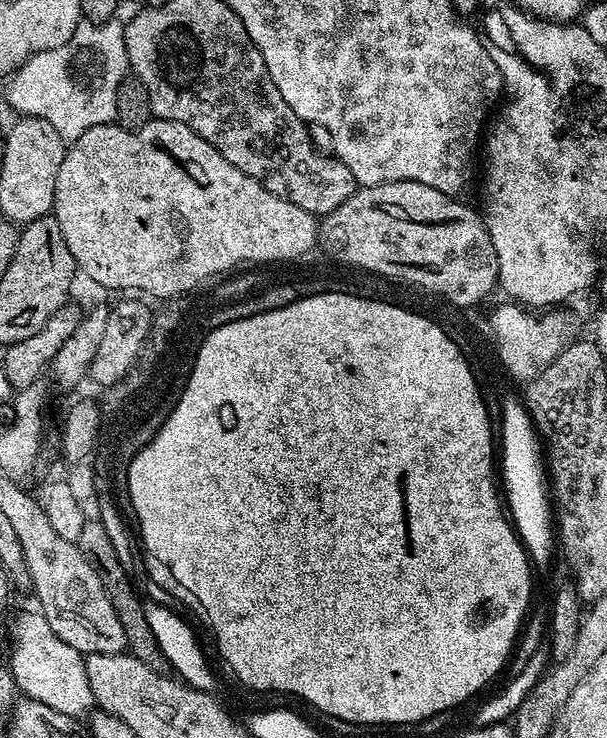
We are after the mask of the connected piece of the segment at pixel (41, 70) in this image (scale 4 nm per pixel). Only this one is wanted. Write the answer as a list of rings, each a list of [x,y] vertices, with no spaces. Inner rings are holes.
[[[119,19],[108,20],[104,24],[82,22],[74,30],[70,42],[54,50],[34,54],[21,68],[17,68],[7,77],[8,104],[12,108],[17,108],[21,117],[37,116],[50,122],[50,126],[58,130],[65,142],[71,142],[86,134],[90,126],[111,124],[115,121],[118,86],[129,72],[124,24]]]

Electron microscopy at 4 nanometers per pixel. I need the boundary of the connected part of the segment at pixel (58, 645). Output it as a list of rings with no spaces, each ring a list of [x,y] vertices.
[[[24,612],[12,624],[14,650],[8,670],[15,678],[17,689],[27,699],[40,701],[59,713],[85,717],[95,705],[85,670],[85,657],[62,642],[42,614],[34,614]]]

